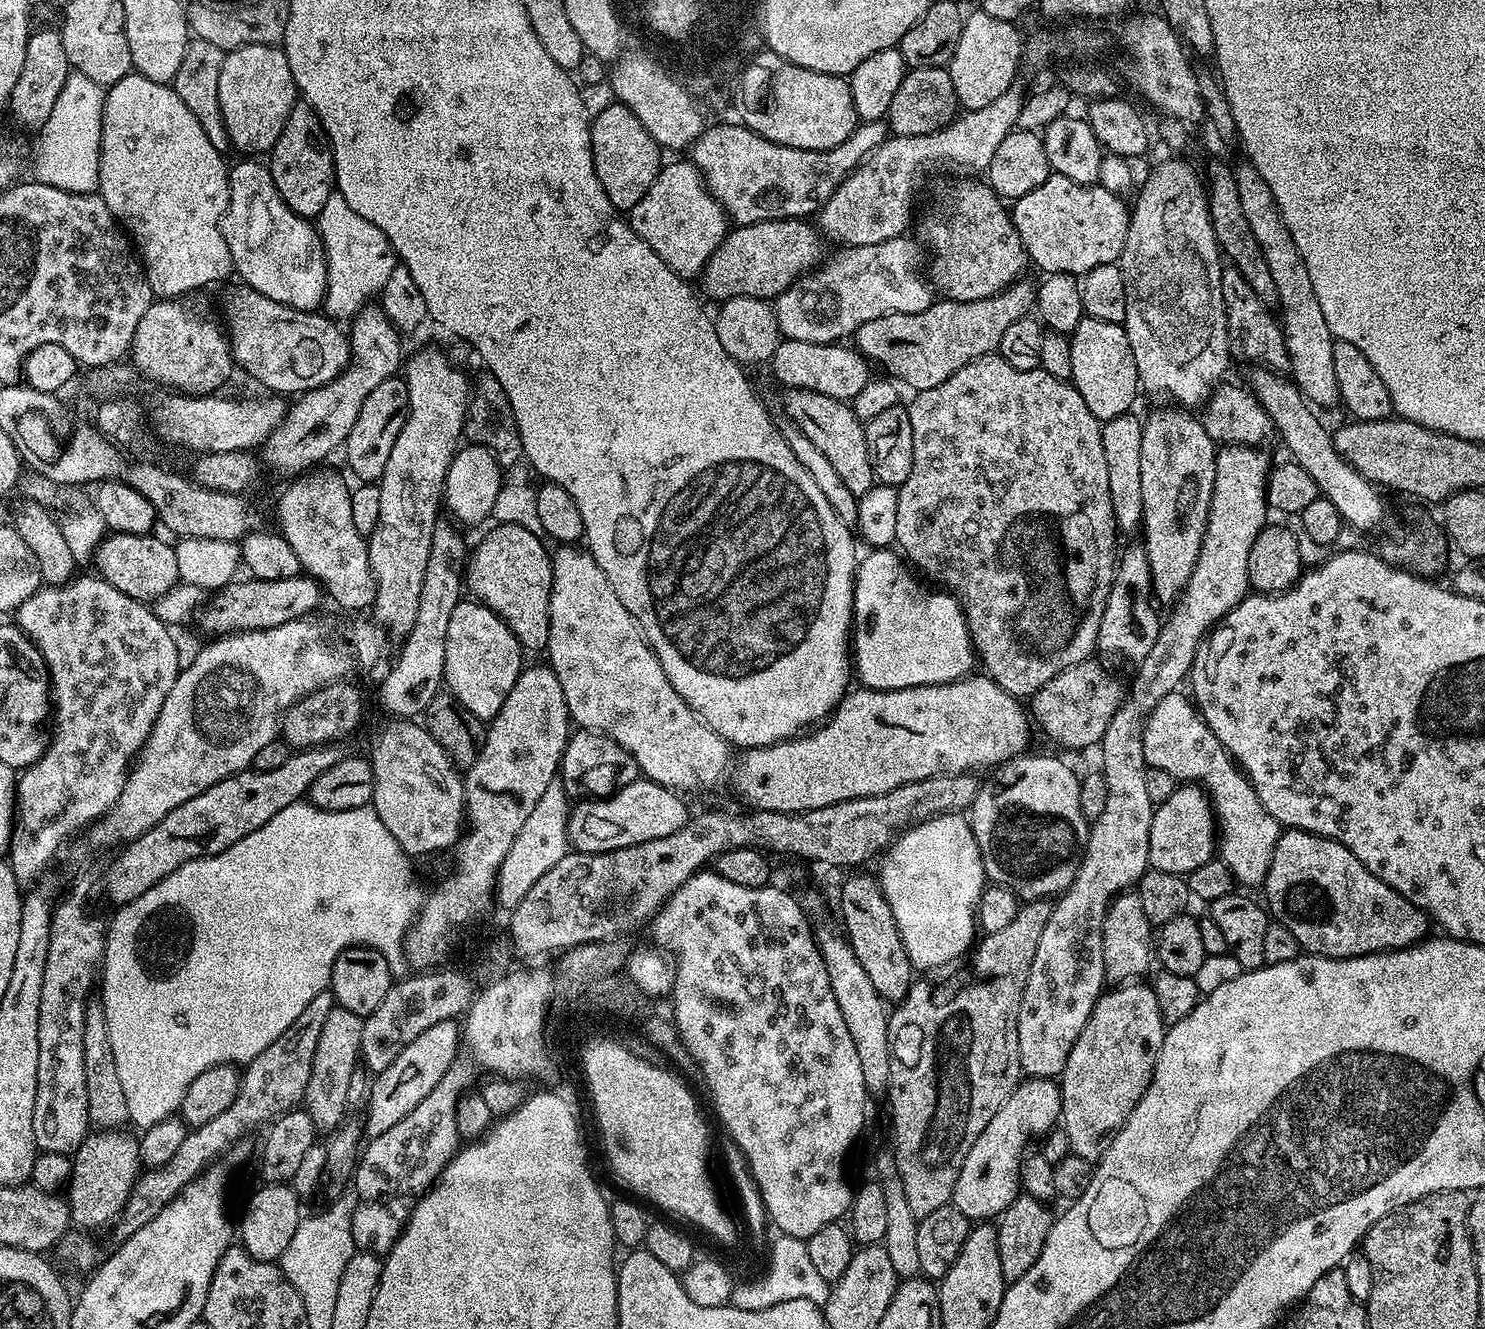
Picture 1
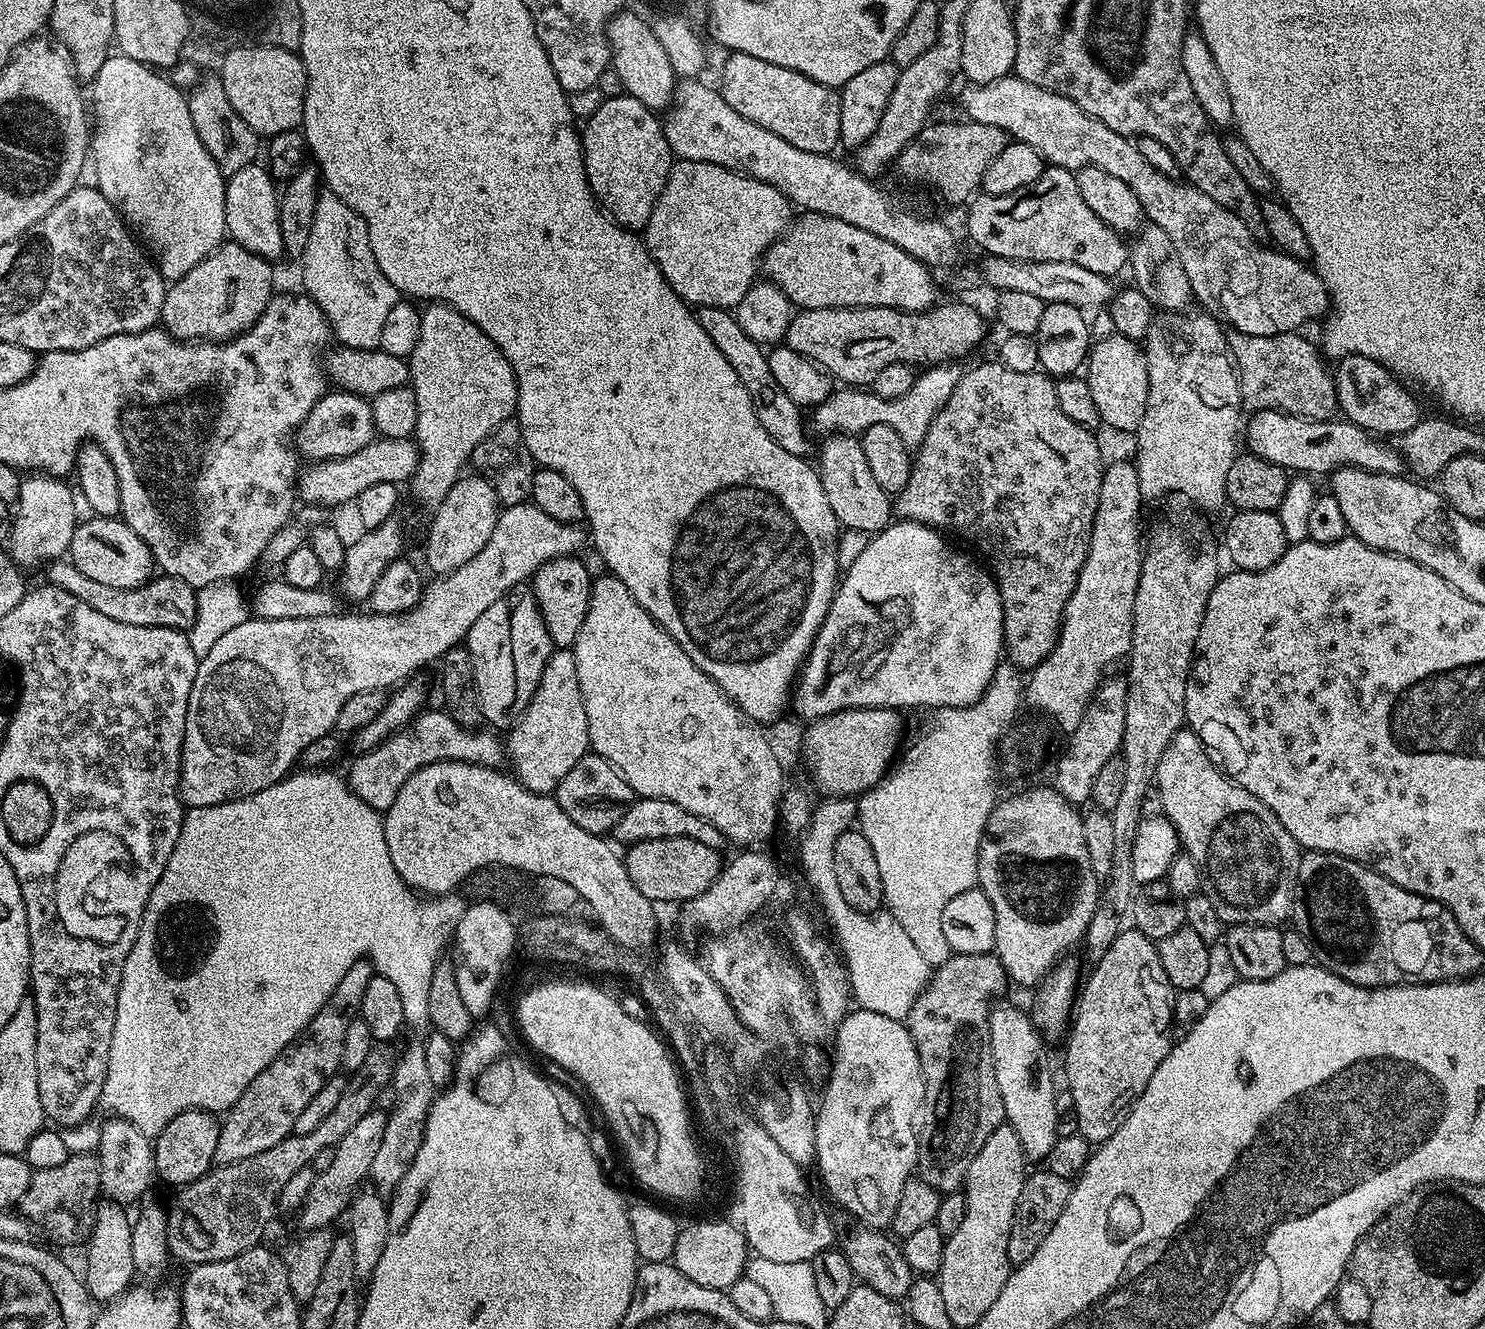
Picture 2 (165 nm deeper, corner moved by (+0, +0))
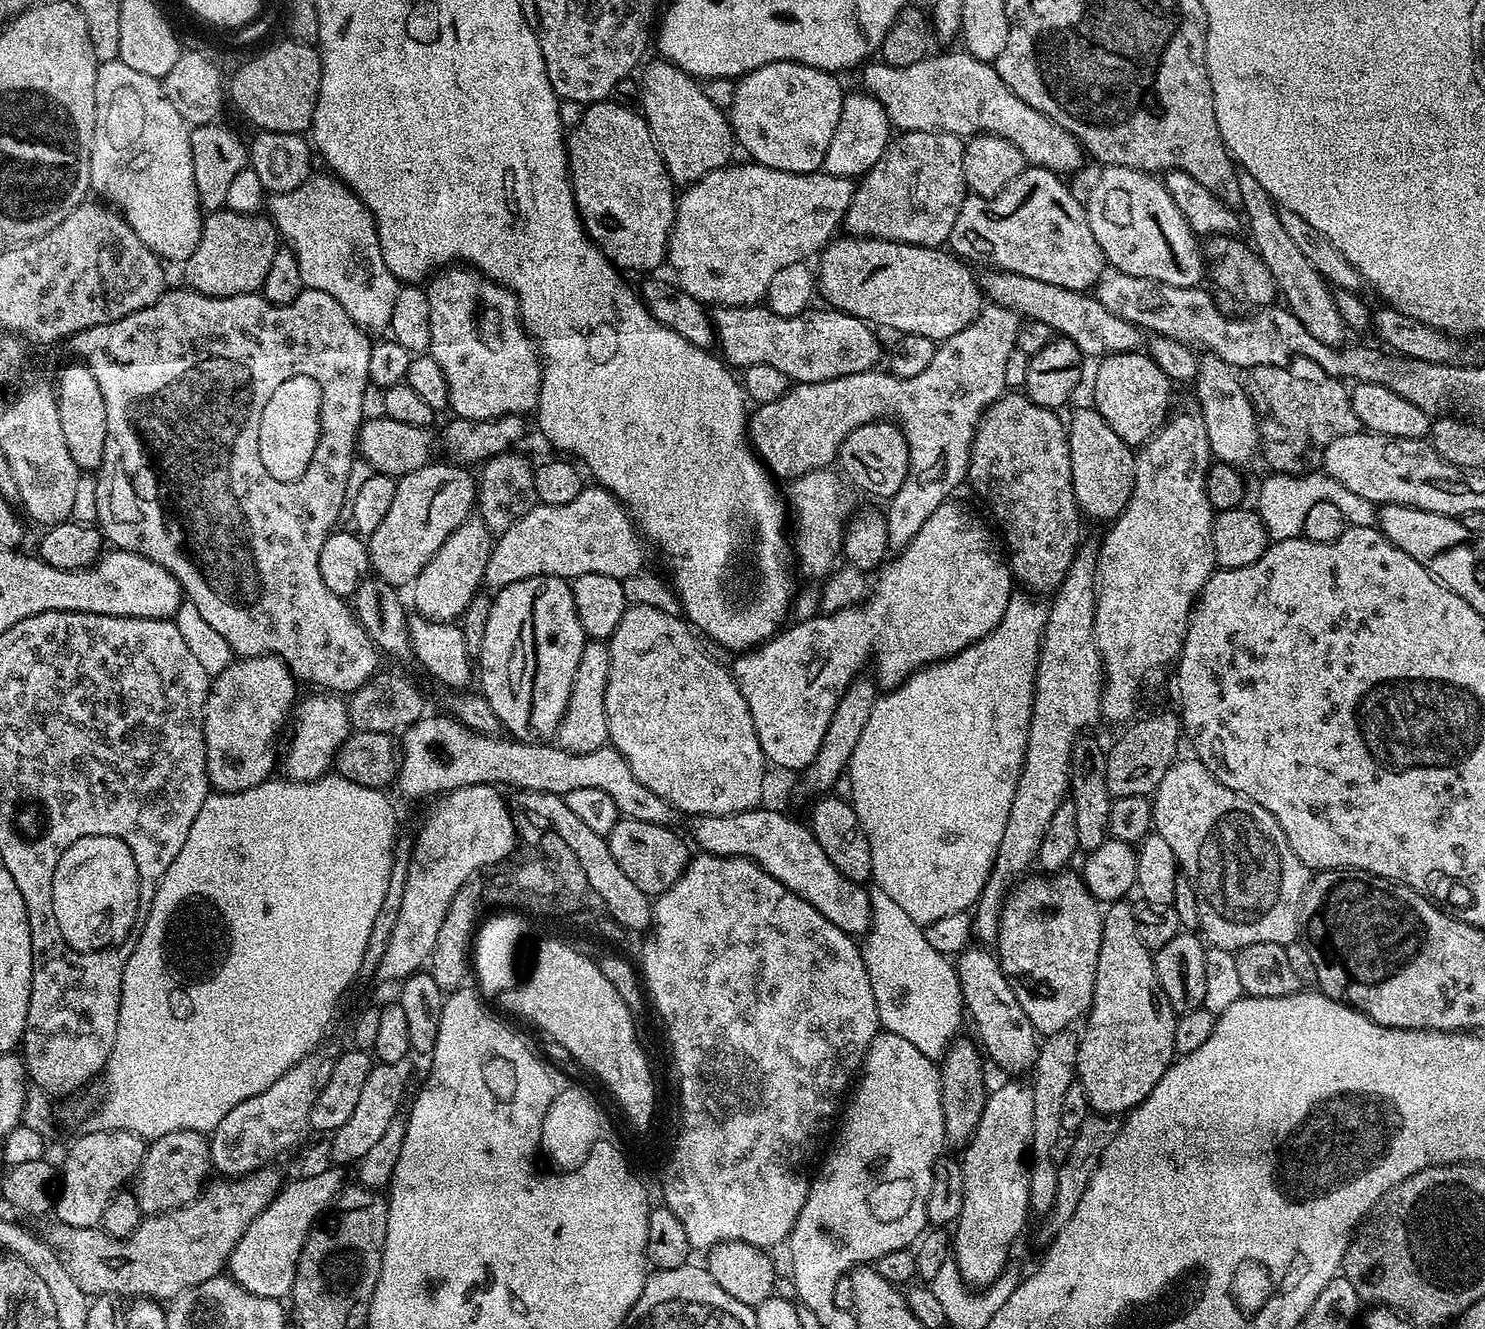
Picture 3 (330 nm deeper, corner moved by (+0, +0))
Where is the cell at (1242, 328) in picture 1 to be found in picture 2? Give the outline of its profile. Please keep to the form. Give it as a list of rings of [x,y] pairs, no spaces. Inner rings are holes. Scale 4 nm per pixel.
[[[1235,330],[1227,333],[1226,348],[1240,378],[1240,403],[1249,413],[1274,410],[1307,420],[1331,420],[1337,415],[1333,373],[1322,359],[1321,349],[1300,335],[1304,334],[1283,332],[1277,336],[1251,336]]]

